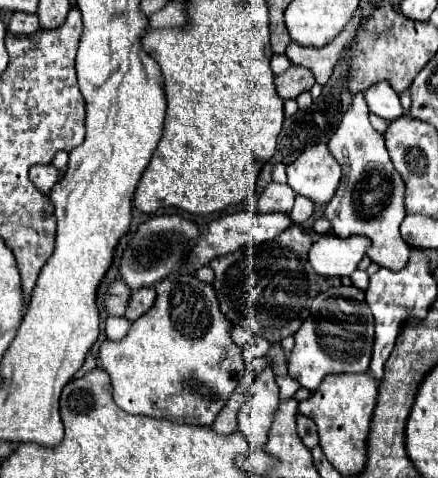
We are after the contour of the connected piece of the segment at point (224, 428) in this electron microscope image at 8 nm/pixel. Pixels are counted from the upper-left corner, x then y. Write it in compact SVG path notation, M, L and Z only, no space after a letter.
M246 368L242 380L238 382L234 394L230 396L230 400L226 402L226 406L222 408L222 412L218 414L218 418L214 420L212 428L218 430L218 434L232 434L238 430L238 410L242 408L242 402L246 398L246 392L250 388L250 382L254 380L254 374L250 368Z

